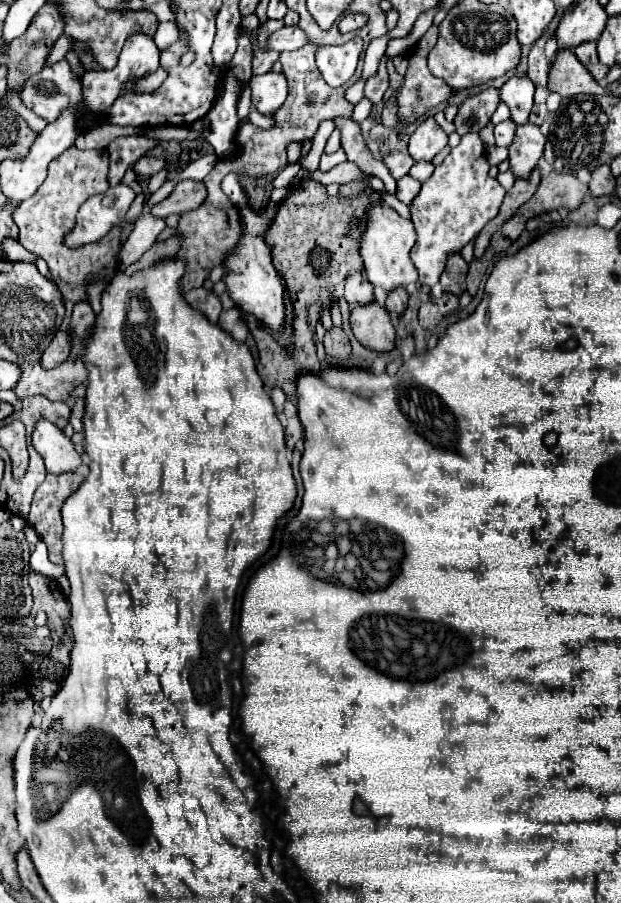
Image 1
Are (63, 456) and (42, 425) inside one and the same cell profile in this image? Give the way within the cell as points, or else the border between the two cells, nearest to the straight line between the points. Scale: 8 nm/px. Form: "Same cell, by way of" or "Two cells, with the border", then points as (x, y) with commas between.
Same cell, by way of (47, 442)

